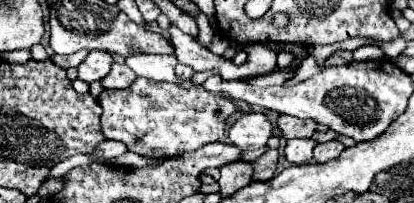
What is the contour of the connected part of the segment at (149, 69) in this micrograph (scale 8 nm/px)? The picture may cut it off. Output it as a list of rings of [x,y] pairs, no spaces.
[[[135,52],[129,58],[125,58],[125,64],[137,72],[137,76],[145,76],[145,78],[153,78],[153,80],[167,80],[167,82],[175,82],[179,86],[193,86],[193,80],[185,80],[179,82],[175,78],[175,58],[163,58],[157,54],[143,54],[143,52]]]

